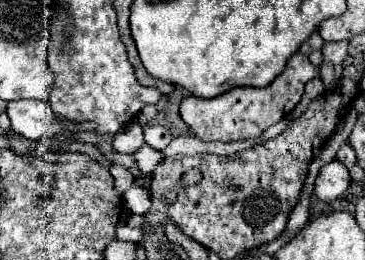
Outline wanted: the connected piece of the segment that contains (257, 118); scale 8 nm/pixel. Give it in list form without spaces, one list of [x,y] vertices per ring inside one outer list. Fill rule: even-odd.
[[[295,53],[281,75],[275,77],[273,83],[269,83],[263,89],[255,87],[235,87],[219,97],[213,99],[199,99],[195,95],[189,95],[181,101],[181,119],[189,125],[189,129],[203,141],[245,141],[259,137],[267,127],[281,121],[285,115],[291,113],[291,109],[301,101],[305,83],[315,79],[319,75],[319,67],[315,67],[307,55]]]

